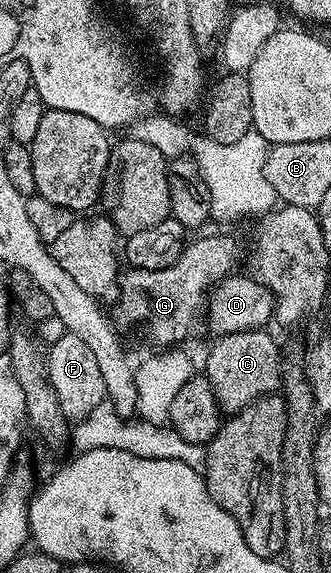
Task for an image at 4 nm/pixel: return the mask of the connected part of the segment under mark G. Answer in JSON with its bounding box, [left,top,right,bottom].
[117,235,239,345]

